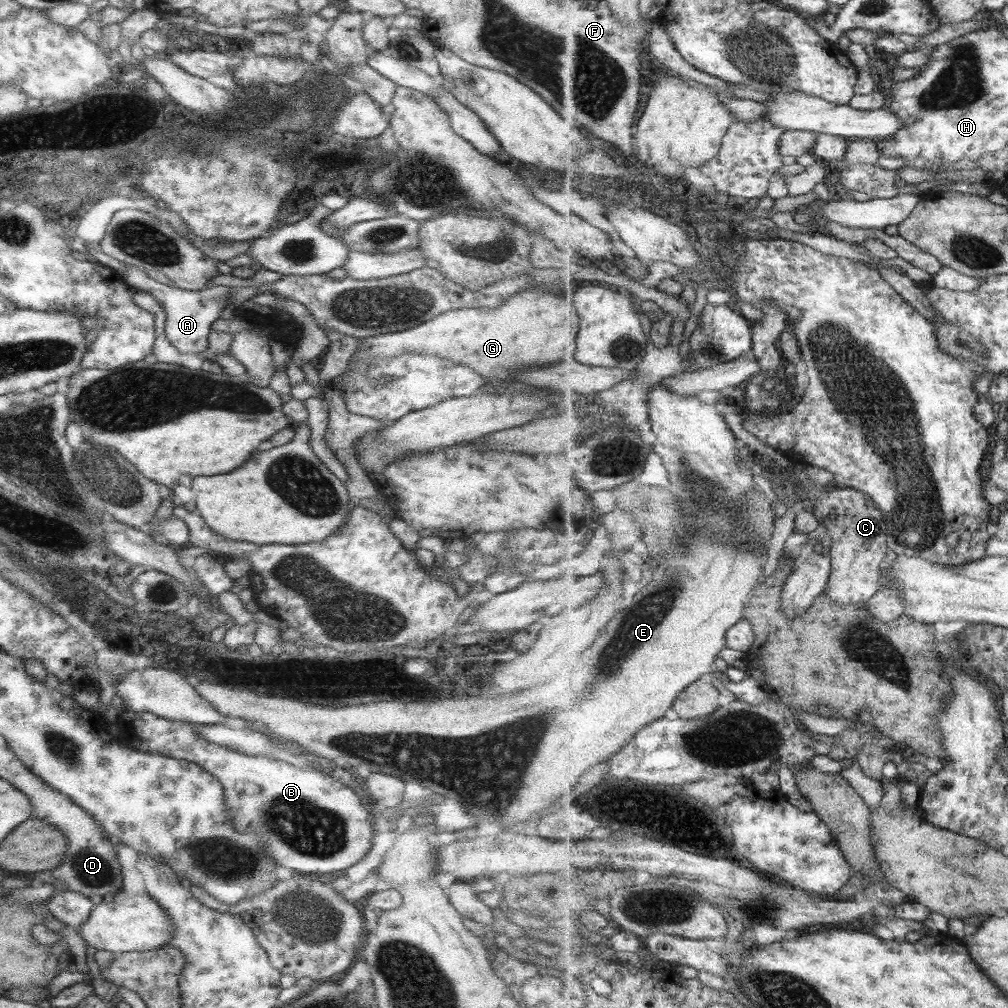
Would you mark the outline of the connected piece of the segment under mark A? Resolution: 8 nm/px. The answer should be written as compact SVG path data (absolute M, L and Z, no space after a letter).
M123 264L125 272L121 276L123 282L129 286L129 288L138 289L139 291L145 291L150 294L163 308L165 312L165 321L163 334L167 338L167 342L171 344L171 347L175 347L178 353L194 353L199 356L203 353L203 350L207 350L207 339L210 331L209 326L211 322L215 322L219 317L220 310L225 306L225 303L230 297L231 288L225 286L213 286L213 288L207 288L201 290L195 290L195 292L189 292L187 290L181 290L176 287L164 286L155 282L149 278L142 269L130 264Z

